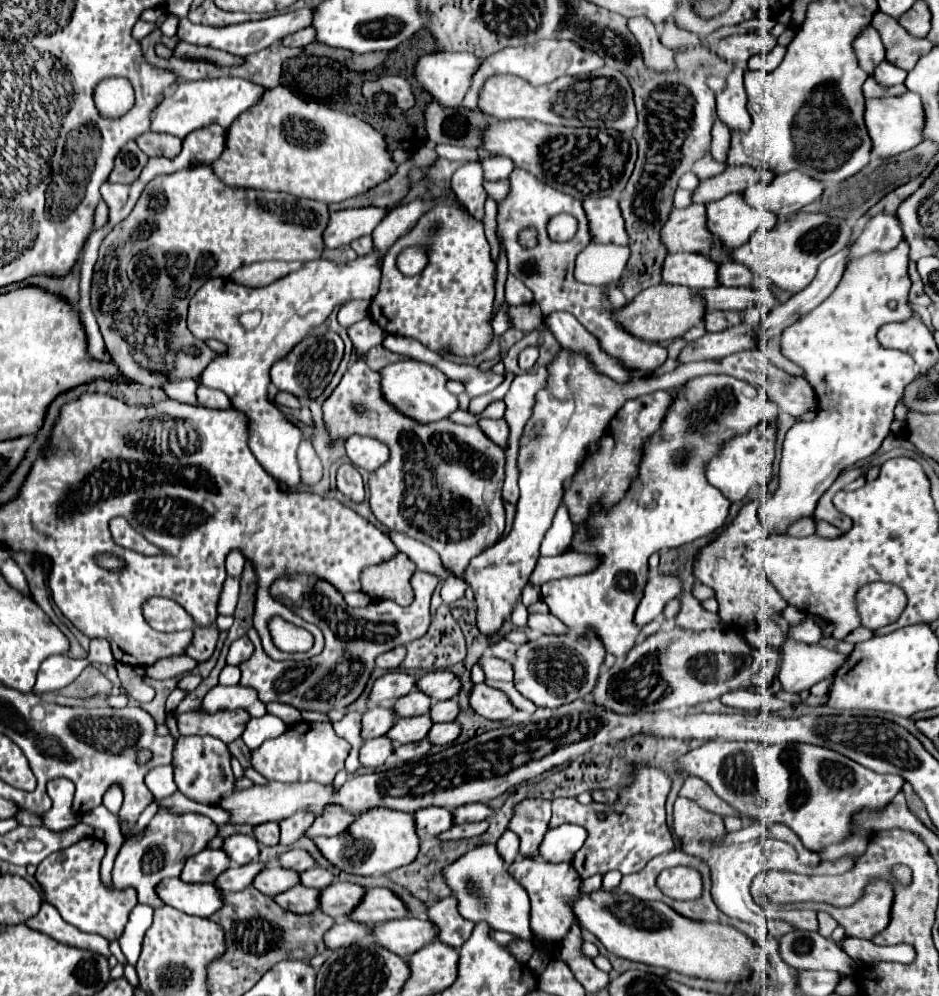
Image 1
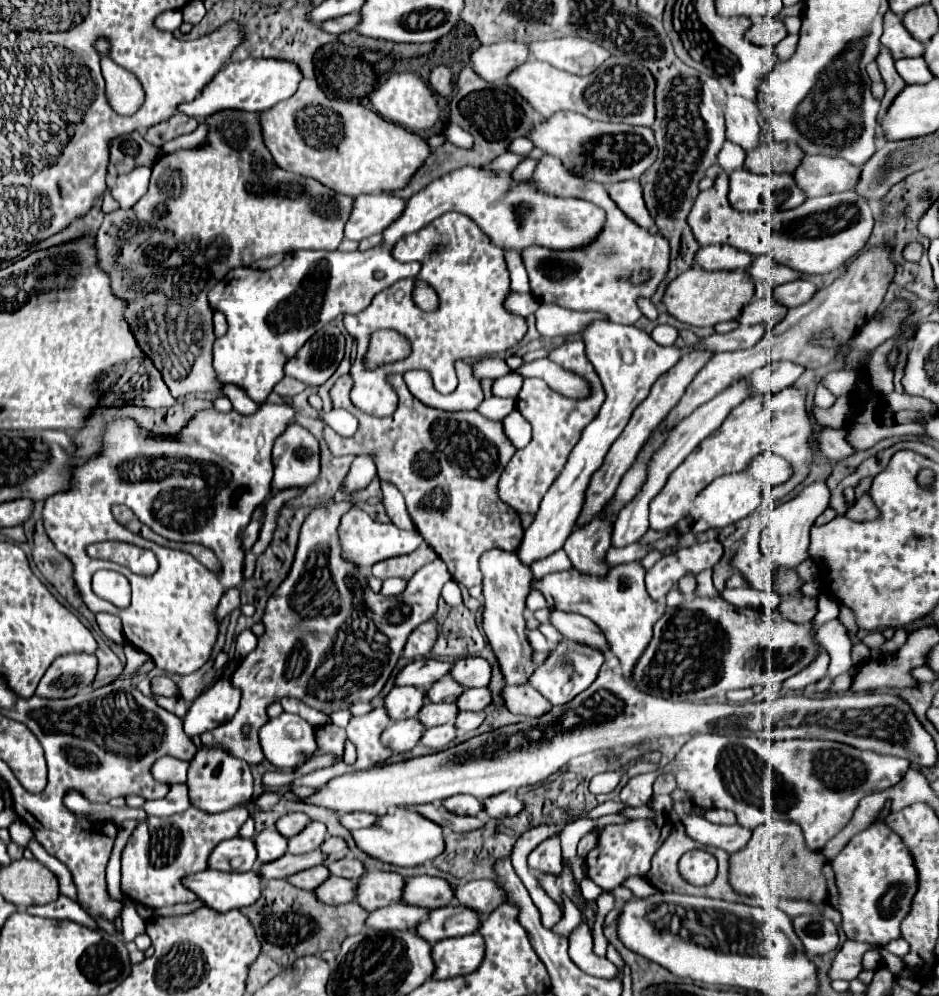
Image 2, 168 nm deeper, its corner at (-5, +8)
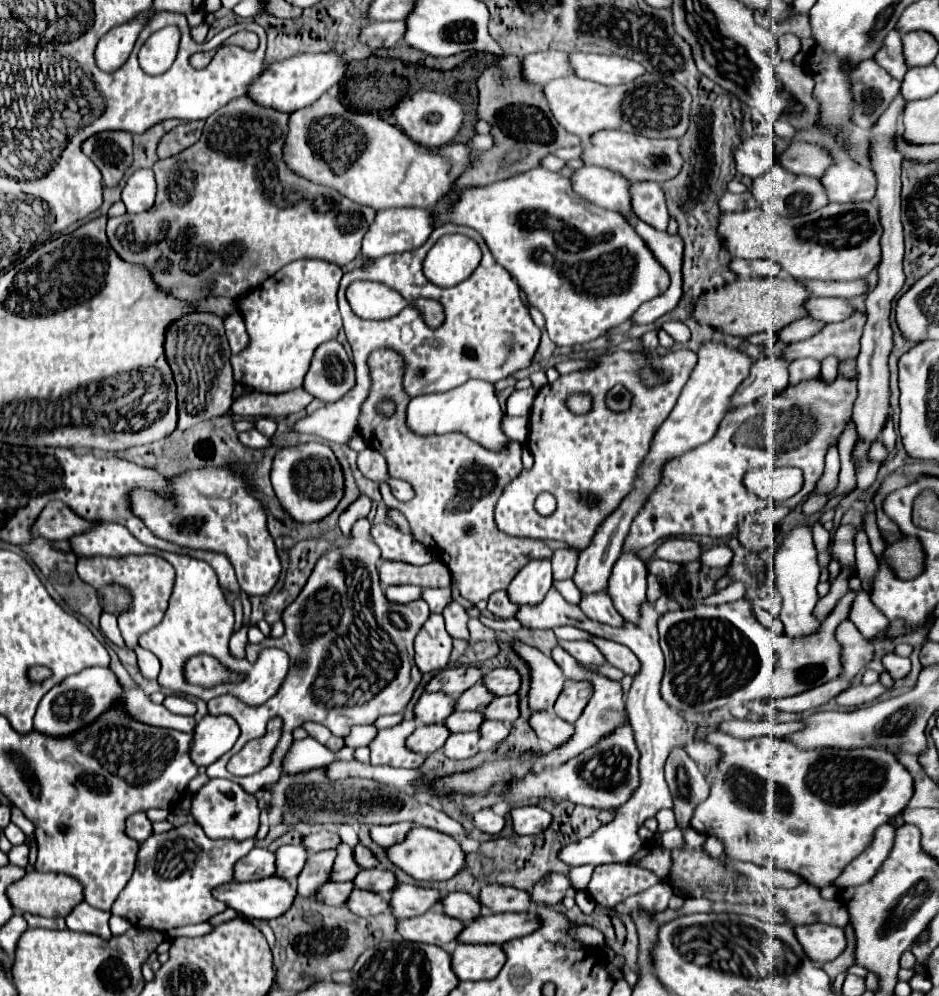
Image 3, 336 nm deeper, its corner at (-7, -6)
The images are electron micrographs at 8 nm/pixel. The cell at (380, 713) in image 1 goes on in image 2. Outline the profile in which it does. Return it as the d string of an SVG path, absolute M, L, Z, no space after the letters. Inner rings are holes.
M404 686L404 688L390 690L390 694L384 698L384 708L390 716L390 722L398 722L398 720L414 718L424 702L426 702L426 698L424 698L422 690Z

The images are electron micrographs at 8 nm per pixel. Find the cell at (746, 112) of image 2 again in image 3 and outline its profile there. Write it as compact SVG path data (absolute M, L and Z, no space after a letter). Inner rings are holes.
M752 136L740 144L736 150L736 168L742 176L754 180L760 178L772 164L774 152L778 144L788 144L784 140L778 140L776 136L766 138L766 136Z

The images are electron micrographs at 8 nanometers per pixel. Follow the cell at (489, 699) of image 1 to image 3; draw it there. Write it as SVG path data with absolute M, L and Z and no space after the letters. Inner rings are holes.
M554 710L534 712L530 724L542 742L548 742L552 748L566 744L574 734L574 724L558 718Z

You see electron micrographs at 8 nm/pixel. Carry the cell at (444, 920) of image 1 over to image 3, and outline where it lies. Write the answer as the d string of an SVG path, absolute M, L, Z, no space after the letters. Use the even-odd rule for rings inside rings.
M488 884L480 892L480 902L490 912L524 912L530 910L530 894L514 886Z

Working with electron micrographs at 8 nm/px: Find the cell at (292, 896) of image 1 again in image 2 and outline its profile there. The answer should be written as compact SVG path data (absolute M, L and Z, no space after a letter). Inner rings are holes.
M330 876L318 886L318 890L314 890L314 894L324 904L344 904L354 900L354 886L356 884L346 878Z

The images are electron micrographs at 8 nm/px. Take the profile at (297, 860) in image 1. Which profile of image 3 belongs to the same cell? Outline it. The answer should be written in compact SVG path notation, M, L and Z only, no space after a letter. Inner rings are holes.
M358 844L358 846L354 848L354 854L356 854L356 862L358 862L362 868L372 868L372 866L378 866L378 858L374 856L374 852L372 852L368 846Z

